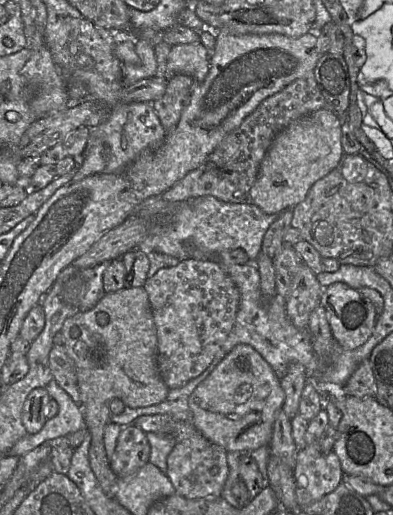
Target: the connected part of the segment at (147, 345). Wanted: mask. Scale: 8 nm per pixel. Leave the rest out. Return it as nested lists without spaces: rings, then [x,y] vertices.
[[[125,286],[124,288],[118,291],[105,293],[105,295],[91,309],[85,312],[78,313],[70,318],[67,318],[64,322],[64,325],[61,331],[65,337],[65,346],[67,348],[68,355],[74,361],[76,375],[78,379],[78,385],[79,385],[81,398],[82,398],[81,407],[83,409],[83,413],[85,417],[86,428],[91,434],[91,445],[90,445],[90,450],[89,450],[90,465],[103,491],[110,498],[114,498],[114,495],[116,493],[116,484],[117,484],[118,476],[115,474],[115,472],[112,470],[110,466],[110,458],[108,457],[106,453],[105,445],[104,445],[104,430],[105,430],[105,427],[111,422],[111,416],[112,416],[111,410],[109,408],[109,404],[111,400],[114,398],[119,398],[121,401],[124,402],[126,407],[141,408],[141,407],[156,405],[156,404],[163,402],[167,398],[169,391],[170,391],[168,386],[165,384],[165,382],[161,378],[159,371],[158,371],[158,367],[157,367],[157,344],[158,344],[157,327],[156,327],[156,322],[154,319],[154,315],[153,315],[153,311],[150,305],[148,294],[146,290],[143,288],[143,286],[142,287]]]

